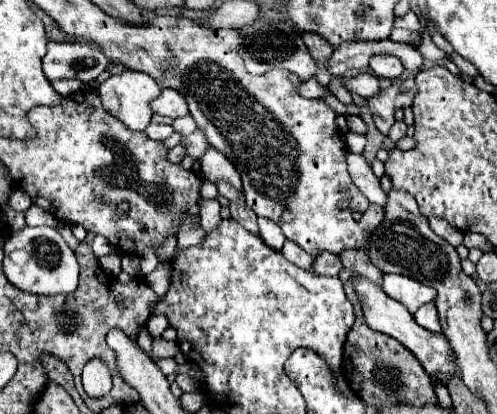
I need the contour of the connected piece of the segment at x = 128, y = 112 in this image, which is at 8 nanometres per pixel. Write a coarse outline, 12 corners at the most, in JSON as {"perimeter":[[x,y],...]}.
{"perimeter":[[139,71],[99,85],[103,107],[133,131],[151,123],[161,87]]}

